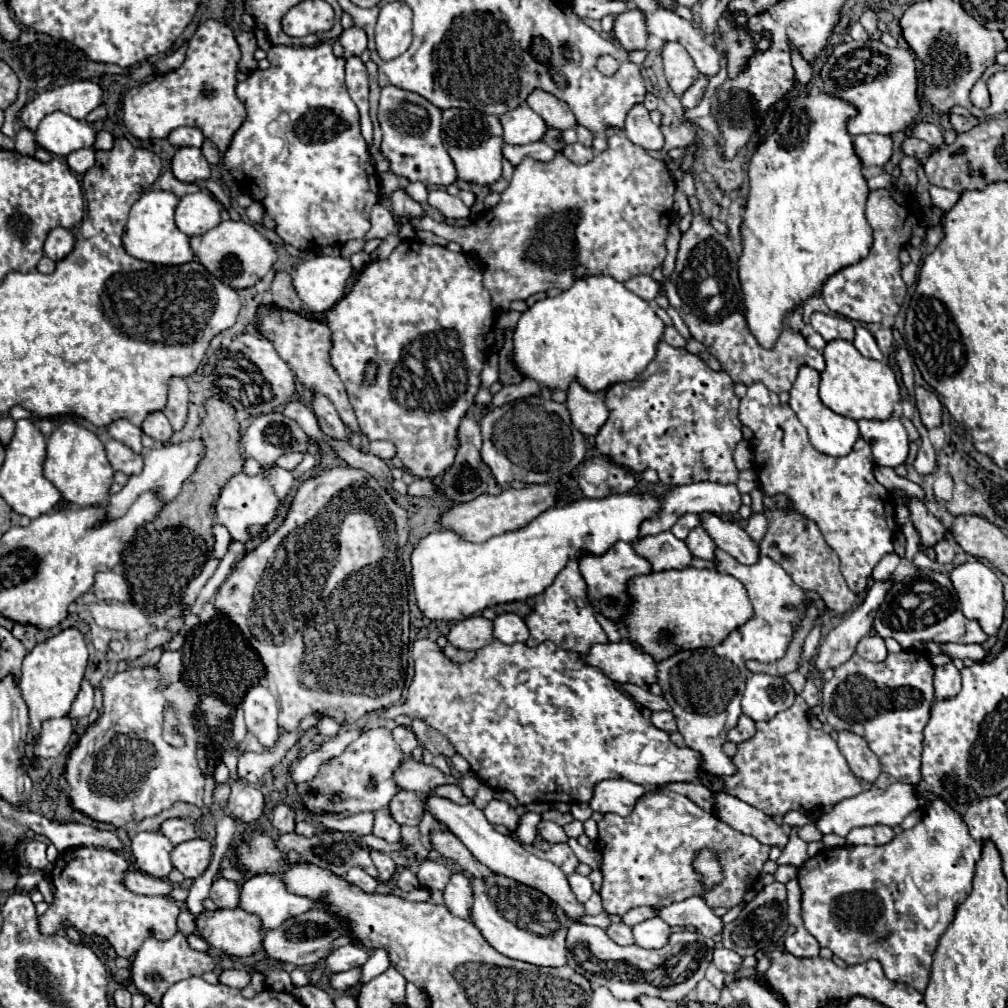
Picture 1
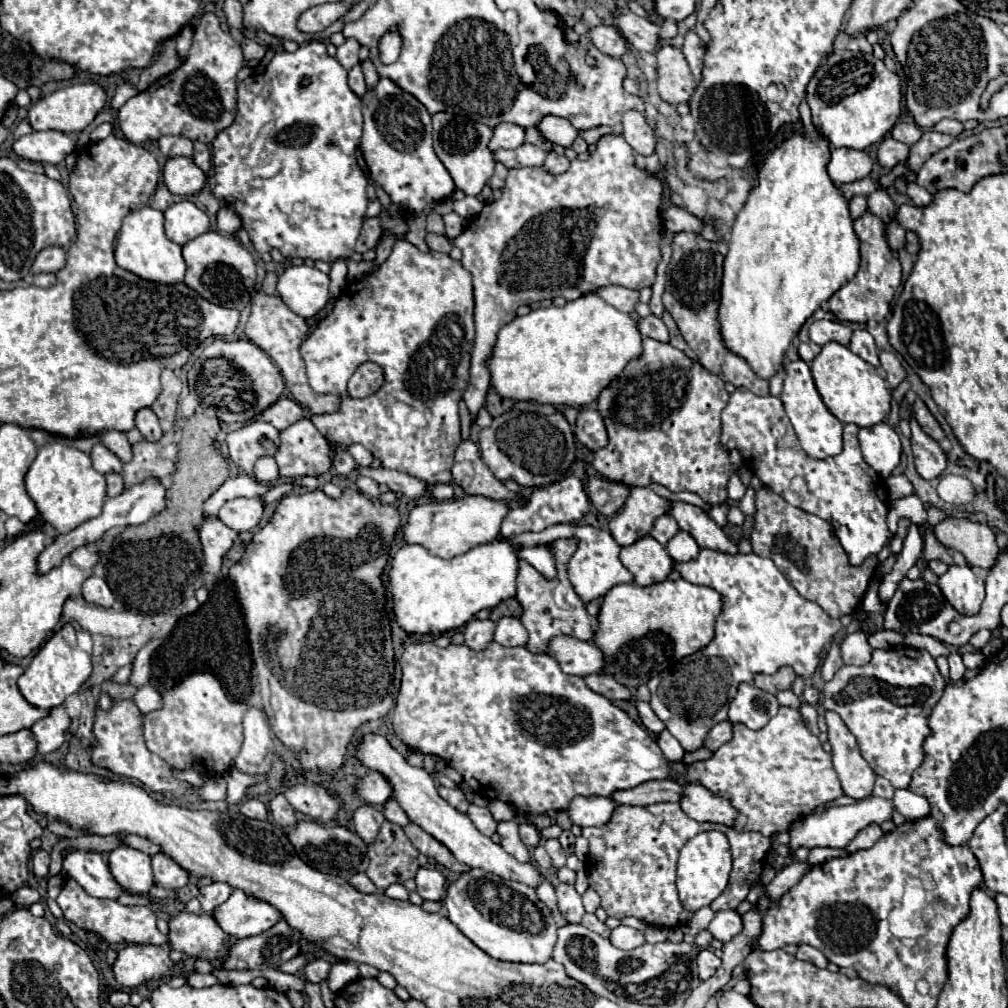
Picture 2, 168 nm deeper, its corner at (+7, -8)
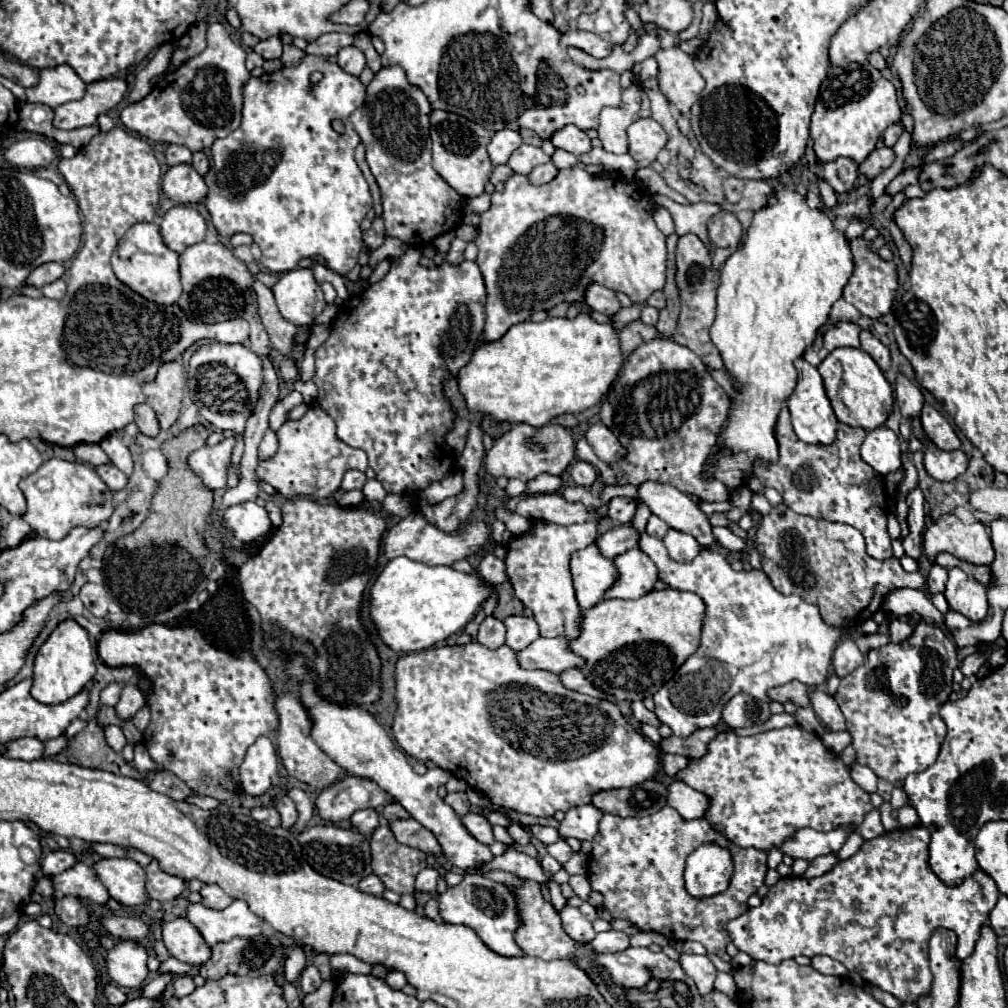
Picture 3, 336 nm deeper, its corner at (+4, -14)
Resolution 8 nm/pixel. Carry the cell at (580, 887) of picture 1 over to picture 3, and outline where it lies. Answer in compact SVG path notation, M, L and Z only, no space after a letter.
M564 906L564 910L560 912L562 918L562 928L564 932L576 940L576 942L590 942L596 932L592 928L592 922L588 922L588 918L584 918L584 914L580 914L578 908L572 906Z

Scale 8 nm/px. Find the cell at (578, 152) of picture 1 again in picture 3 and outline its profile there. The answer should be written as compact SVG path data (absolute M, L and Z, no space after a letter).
M546 162L546 164L534 166L534 168L530 170L530 174L528 174L528 180L530 180L534 186L540 186L540 184L550 182L556 174L558 174L558 168L556 168L552 162Z

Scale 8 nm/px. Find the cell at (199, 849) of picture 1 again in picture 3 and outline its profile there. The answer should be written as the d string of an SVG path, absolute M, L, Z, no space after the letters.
M152 860L144 870L146 870L146 892L148 892L148 898L166 902L166 900L174 900L174 898L178 898L182 894L184 880L160 870L156 860Z

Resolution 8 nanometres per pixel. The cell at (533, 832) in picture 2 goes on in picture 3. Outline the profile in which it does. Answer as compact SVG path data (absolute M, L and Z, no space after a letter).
M514 822L514 824L510 824L506 830L508 830L508 834L512 836L512 840L514 840L514 842L518 842L518 844L528 844L528 842L530 842L530 838L532 838L532 836L528 834L528 830L526 830L524 826L516 824L516 822Z

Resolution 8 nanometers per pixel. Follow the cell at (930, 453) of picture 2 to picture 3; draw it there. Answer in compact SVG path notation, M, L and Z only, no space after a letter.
M930 444L924 452L924 464L932 478L942 482L952 482L968 468L968 456L962 450L940 450L938 446Z

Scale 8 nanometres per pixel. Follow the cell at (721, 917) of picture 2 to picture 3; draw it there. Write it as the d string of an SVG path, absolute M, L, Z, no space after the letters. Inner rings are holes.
M912 826L896 828L878 838L866 840L862 848L848 860L840 860L830 872L818 878L780 878L762 900L758 908L750 908L742 916L728 922L726 930L738 950L750 954L754 960L768 964L780 964L786 958L818 956L826 954L842 962L850 972L858 972L866 982L878 984L878 988L894 994L900 1002L916 1002L918 996L928 994L932 986L932 972L928 968L928 940L940 926L958 934L956 956L960 960L974 952L974 944L980 938L980 928L988 922L990 910L996 906L1000 892L988 874L978 870L966 878L960 886L950 888L928 866L928 842L932 828ZM896 918L906 918L906 938L896 930Z

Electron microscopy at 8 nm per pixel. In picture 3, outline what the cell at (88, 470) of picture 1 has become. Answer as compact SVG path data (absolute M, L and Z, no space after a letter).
M50 458L34 474L20 482L20 490L28 500L28 508L22 518L38 536L48 540L64 538L64 534L68 534L74 526L96 528L102 522L108 522L114 512L110 488L100 480L94 468L80 462Z

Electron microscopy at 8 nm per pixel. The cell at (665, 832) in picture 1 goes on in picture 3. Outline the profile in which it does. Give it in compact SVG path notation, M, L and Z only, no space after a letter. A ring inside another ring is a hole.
M664 806L644 818L620 818L602 814L600 830L592 840L588 878L592 890L604 896L604 908L620 920L628 920L640 930L664 934L668 940L698 940L710 954L726 954L730 938L726 924L748 910L748 896L754 894L766 876L766 852L740 848L716 832L704 818L684 820L674 808ZM702 844L726 848L734 862L730 886L710 898L694 898L684 886L686 858Z

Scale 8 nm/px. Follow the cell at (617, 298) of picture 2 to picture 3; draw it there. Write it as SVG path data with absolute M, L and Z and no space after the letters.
M596 282L586 288L584 302L586 302L592 310L596 310L596 312L600 312L600 314L606 314L606 316L612 316L612 314L616 314L616 310L620 310L620 302L616 300L616 294L614 294L610 288L600 286L600 284L596 284Z

